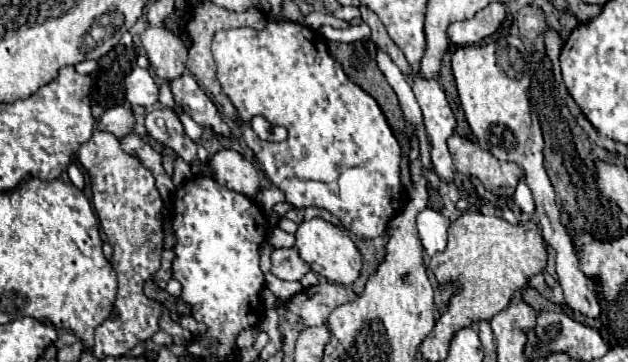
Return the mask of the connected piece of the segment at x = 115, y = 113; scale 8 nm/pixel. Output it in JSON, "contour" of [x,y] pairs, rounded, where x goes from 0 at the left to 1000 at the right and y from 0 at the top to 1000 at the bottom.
{"contour":[[[177,296],[161,318],[154,356],[174,362],[193,384],[196,373],[202,373],[212,356],[212,312],[202,296]]]}

